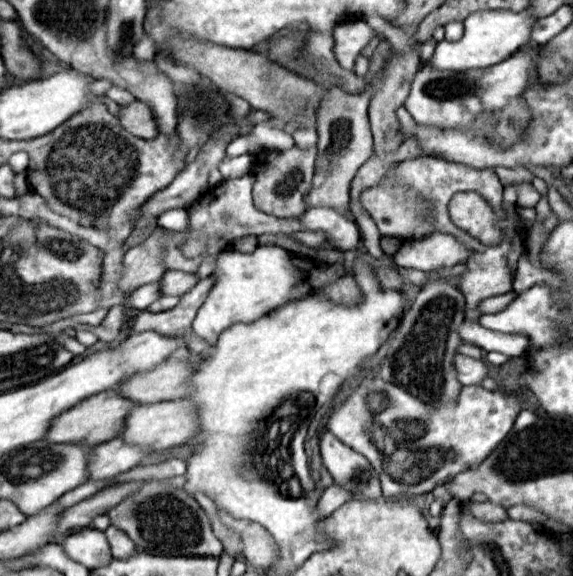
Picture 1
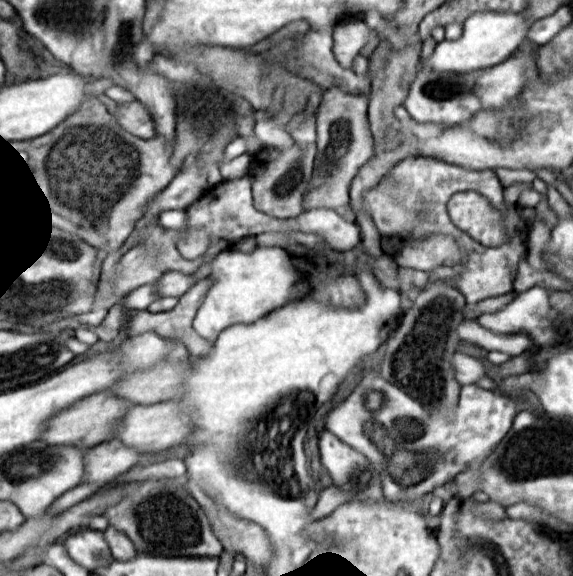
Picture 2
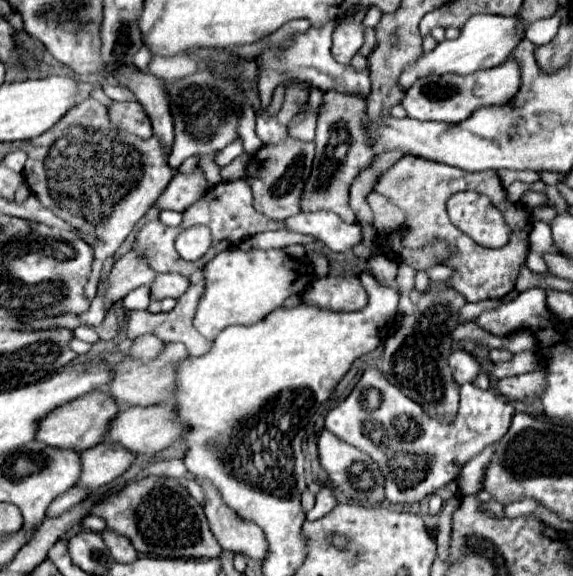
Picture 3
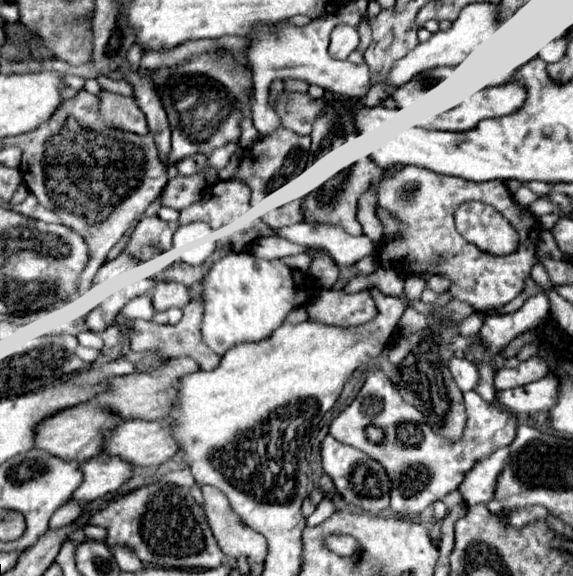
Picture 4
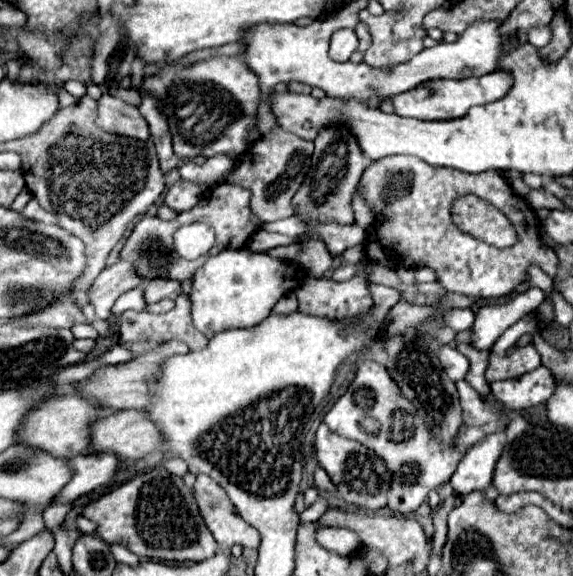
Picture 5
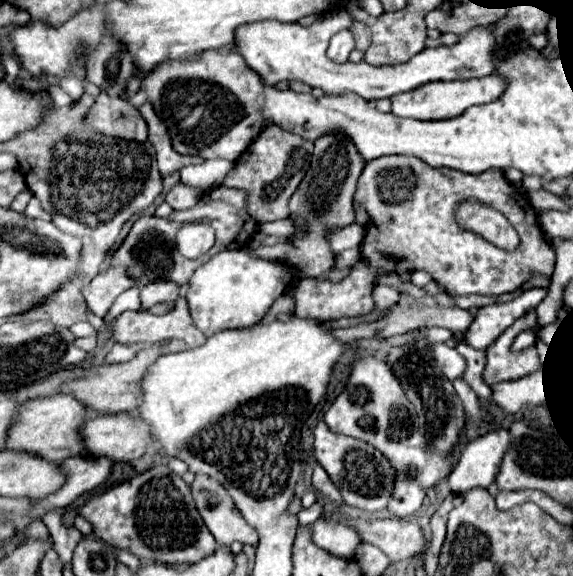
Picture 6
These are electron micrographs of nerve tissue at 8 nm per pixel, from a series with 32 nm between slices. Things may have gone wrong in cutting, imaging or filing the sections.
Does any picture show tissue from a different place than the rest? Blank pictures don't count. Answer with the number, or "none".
none

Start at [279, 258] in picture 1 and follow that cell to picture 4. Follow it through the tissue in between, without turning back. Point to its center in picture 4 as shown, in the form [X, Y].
[245, 299]

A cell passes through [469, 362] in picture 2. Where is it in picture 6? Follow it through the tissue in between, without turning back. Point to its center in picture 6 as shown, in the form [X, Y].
[452, 364]

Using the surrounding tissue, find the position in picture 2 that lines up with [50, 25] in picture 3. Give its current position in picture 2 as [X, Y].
[50, 25]

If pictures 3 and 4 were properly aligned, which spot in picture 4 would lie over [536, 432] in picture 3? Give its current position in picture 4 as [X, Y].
[543, 443]

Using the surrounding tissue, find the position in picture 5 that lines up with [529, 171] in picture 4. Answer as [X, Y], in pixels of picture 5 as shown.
[523, 161]

